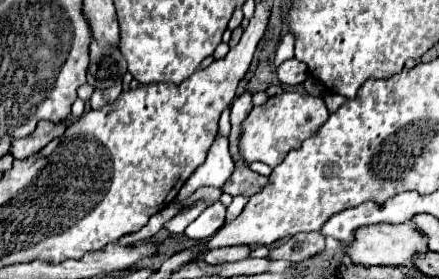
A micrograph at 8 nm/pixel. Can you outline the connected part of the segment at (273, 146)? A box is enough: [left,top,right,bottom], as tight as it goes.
[239,93,329,167]

